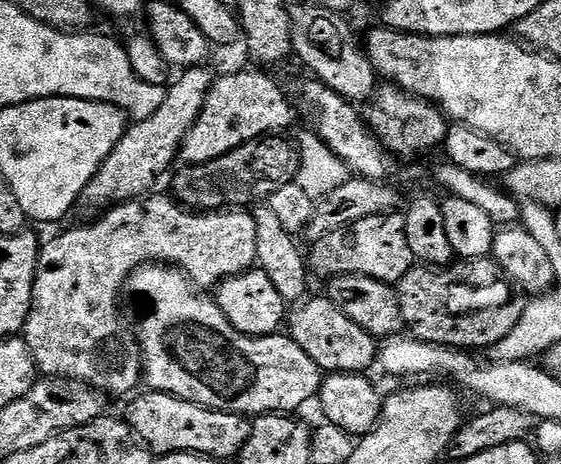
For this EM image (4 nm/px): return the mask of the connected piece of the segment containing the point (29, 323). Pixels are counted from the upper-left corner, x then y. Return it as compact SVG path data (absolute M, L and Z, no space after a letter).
M156 194L117 203L103 212L97 223L64 231L41 246L32 286L32 308L22 332L41 376L72 379L108 397L135 392L135 387L142 383L142 351L133 340L132 344L124 339L120 332L120 311L116 308L120 299L122 303L124 285L133 271L150 263L171 265L183 271L193 287L215 289L231 275L241 275L257 266L256 226L247 210L221 209L201 213L185 209L167 194Z

